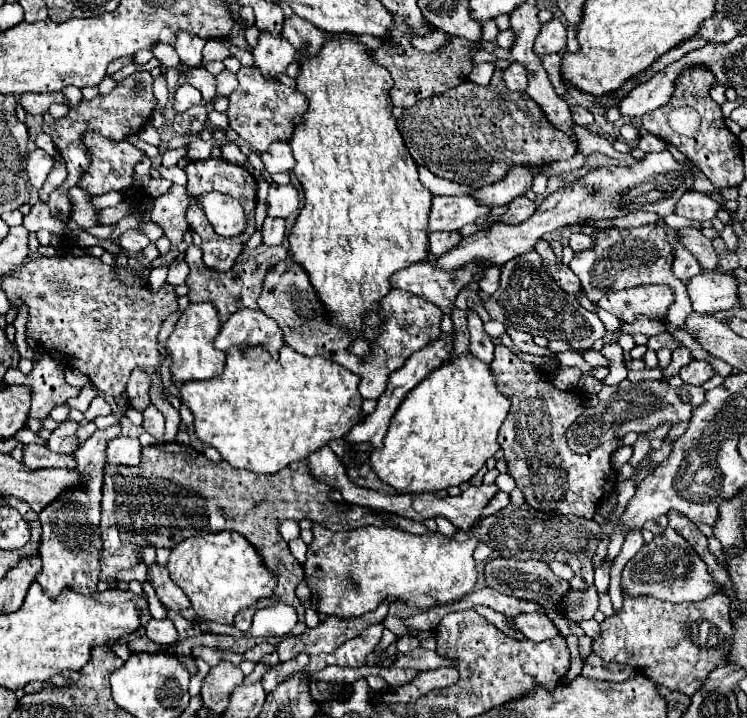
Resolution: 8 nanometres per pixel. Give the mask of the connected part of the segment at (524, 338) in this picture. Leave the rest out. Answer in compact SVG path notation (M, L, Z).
M510 328L510 330L506 330L506 332L508 332L508 336L512 338L514 346L516 346L518 350L526 352L526 354L538 354L538 356L552 354L548 348L540 348L540 346L536 346L534 340L532 340L532 336L526 334L526 332L518 332L518 330L514 330L514 328Z

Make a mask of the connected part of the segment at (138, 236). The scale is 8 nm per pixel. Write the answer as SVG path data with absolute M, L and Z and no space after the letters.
M142 228L126 230L126 232L120 236L120 246L122 246L122 250L126 250L126 252L140 252L140 250L144 250L148 244L150 244L150 240L148 240L146 234L142 232Z

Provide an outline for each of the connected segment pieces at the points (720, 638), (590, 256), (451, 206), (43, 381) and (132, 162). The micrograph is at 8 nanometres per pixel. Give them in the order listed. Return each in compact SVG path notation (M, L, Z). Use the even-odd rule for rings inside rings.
M608 558L608 562L596 570L596 590L600 596L600 612L604 616L608 616L602 624L600 624L600 636L592 642L592 650L604 660L604 662L618 662L618 664L628 664L636 670L642 670L650 680L654 680L660 686L666 686L670 690L682 692L686 696L692 696L702 680L708 676L708 672L712 672L718 664L722 664L722 660L726 658L726 648L730 646L730 596L718 592L716 596L708 596L702 602L682 602L682 604L674 604L674 602L666 602L666 600L658 600L654 596L624 596L624 604L620 610L612 608L610 602L610 594L608 594L608 584L610 584L610 576L608 576L608 564L614 558Z
M640 226L640 228L608 228L606 232L594 232L592 238L596 240L592 250L578 252L570 268L576 272L576 276L582 282L584 294L588 300L598 302L604 294L624 290L624 288L634 288L642 284L666 284L674 290L676 302L670 308L670 318L668 318L668 332L682 330L682 322L686 322L686 316L692 314L692 304L686 292L686 286L682 280L678 280L672 272L672 244L668 240L668 234L662 226Z
M434 196L430 212L430 232L460 230L490 214L490 206L480 204L474 196Z
M42 356L38 362L34 362L30 374L22 374L18 368L10 368L4 376L4 382L32 388L32 408L26 424L32 432L42 430L40 418L46 418L54 404L62 404L68 398L76 398L80 394L80 388L70 386L64 380L64 366L58 364L52 356Z
M86 134L84 136L84 142L90 150L90 168L86 170L86 174L82 174L78 186L84 188L88 194L92 196L100 196L108 190L122 190L125 193L125 197L130 200L131 191L140 191L141 189L136 189L133 184L132 175L134 173L134 166L146 156L140 148L136 148L134 144L130 144L128 140L124 142L114 142L114 140L106 140L98 134ZM131 183L131 184L130 184Z

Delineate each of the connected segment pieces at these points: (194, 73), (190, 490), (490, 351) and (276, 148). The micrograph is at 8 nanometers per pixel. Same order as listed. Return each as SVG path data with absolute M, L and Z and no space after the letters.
M188 66L186 70L180 70L180 76L194 88L198 88L204 96L206 102L216 98L216 76L212 76L204 66L202 68L194 68Z
M172 442L158 444L152 448L152 472L148 462L140 466L114 466L108 464L104 468L104 496L102 496L102 580L114 578L120 570L134 568L142 560L142 548L168 548L172 550L176 544L190 536L202 536L220 530L234 530L242 534L250 544L262 552L268 568L278 572L278 588L270 599L262 599L256 606L240 611L234 626L246 632L251 627L255 612L267 604L276 601L296 608L298 624L292 635L300 635L306 630L304 624L304 608L298 602L294 590L298 582L304 578L302 564L290 554L288 542L278 532L278 526L292 518L314 518L314 522L322 522L332 532L354 530L358 526L392 526L390 522L380 520L372 510L364 506L350 506L340 514L340 506L328 498L330 486L314 480L308 472L304 460L286 466L276 474L256 474L250 470L238 470L226 464L224 460L212 462L204 454L192 450L190 446Z
M466 308L466 312L468 312L470 348L472 348L474 356L478 356L482 362L490 364L490 360L494 358L494 342L492 342L492 338L484 332L480 316L478 316L474 310L470 310L470 308Z
M276 140L270 144L270 148L262 154L262 162L270 174L274 172L284 172L294 168L294 156L288 140Z

